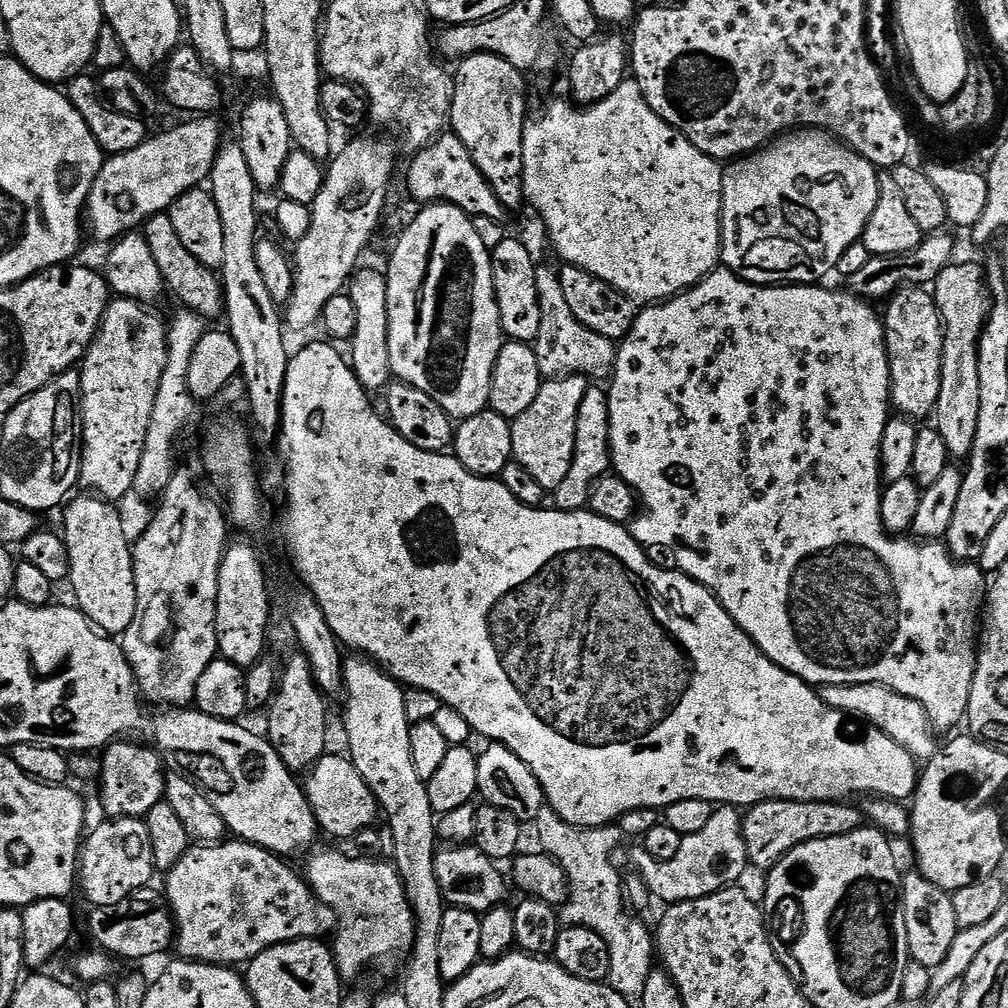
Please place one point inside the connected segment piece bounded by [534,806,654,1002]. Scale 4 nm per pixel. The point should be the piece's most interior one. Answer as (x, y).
(595, 900)

